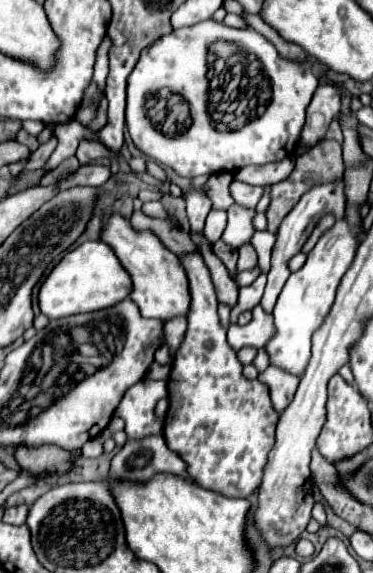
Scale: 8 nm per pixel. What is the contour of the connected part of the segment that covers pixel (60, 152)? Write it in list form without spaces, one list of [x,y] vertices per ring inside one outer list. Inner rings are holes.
[[[76,119],[70,123],[64,123],[64,125],[56,125],[54,135],[58,139],[58,147],[54,149],[52,157],[46,163],[48,171],[54,171],[60,165],[60,161],[72,157],[76,153],[80,139],[92,139],[89,128],[80,124]]]

